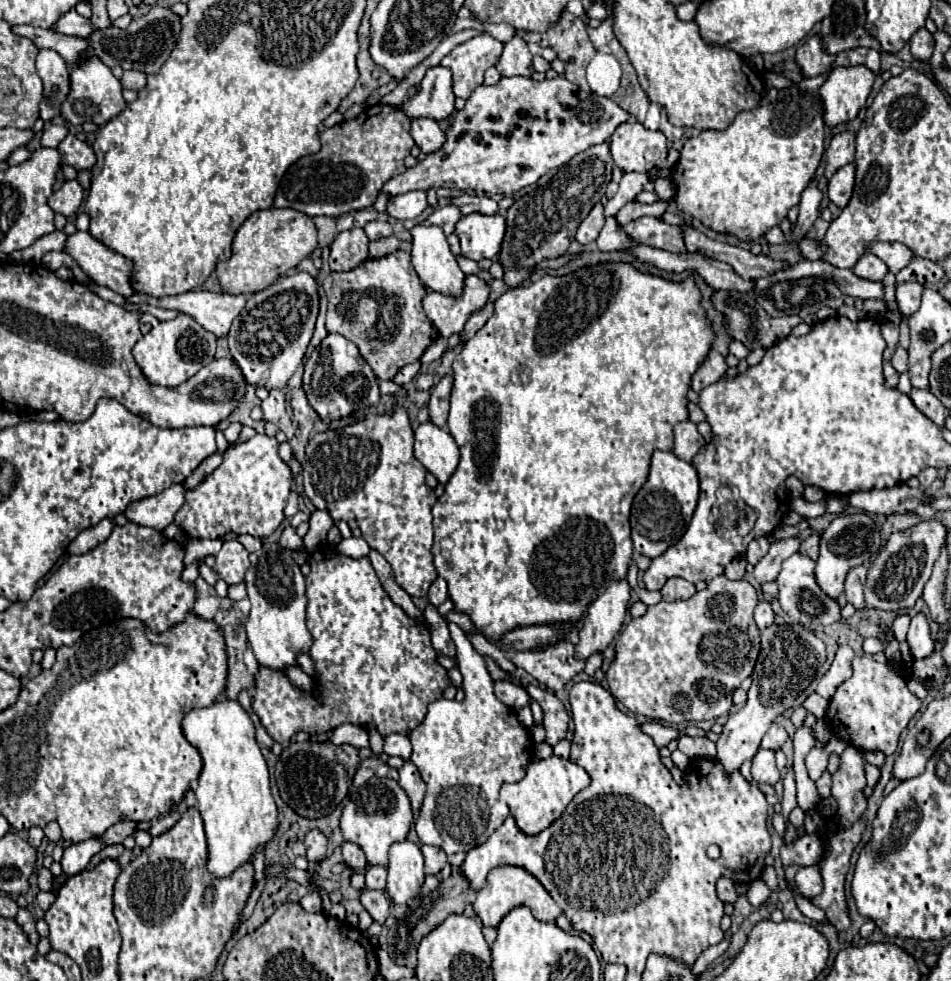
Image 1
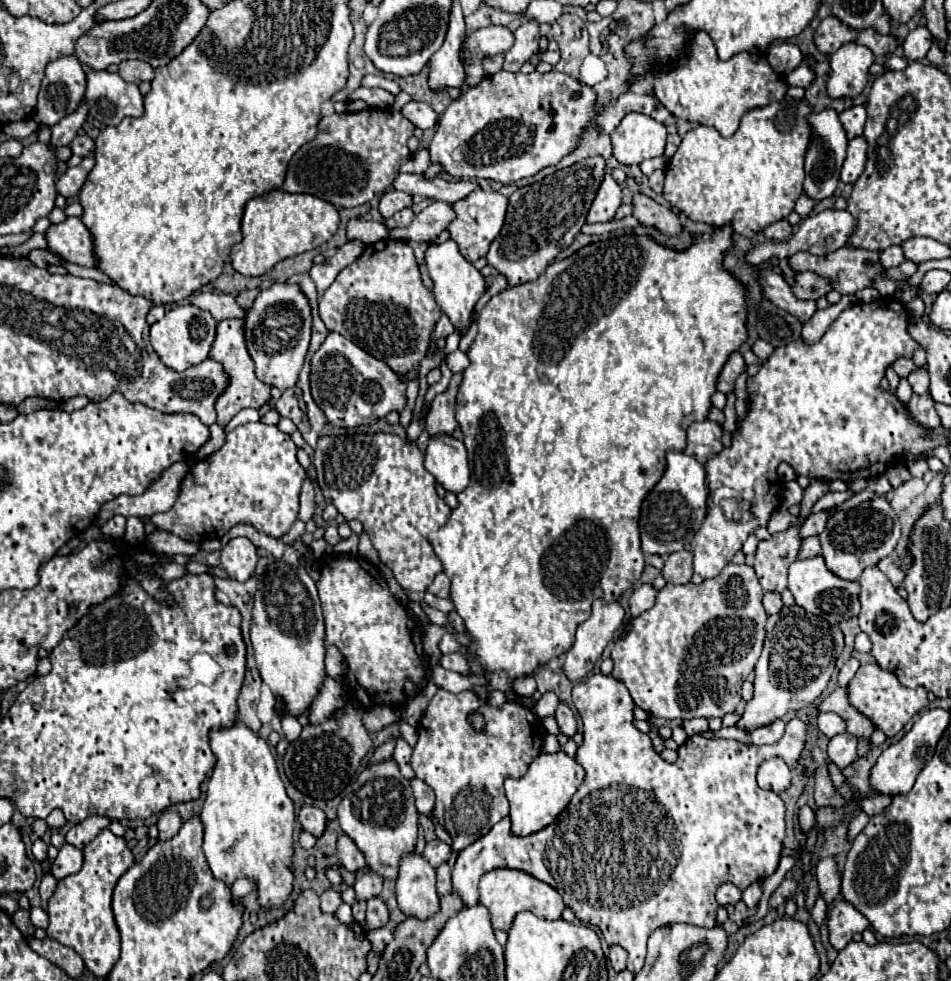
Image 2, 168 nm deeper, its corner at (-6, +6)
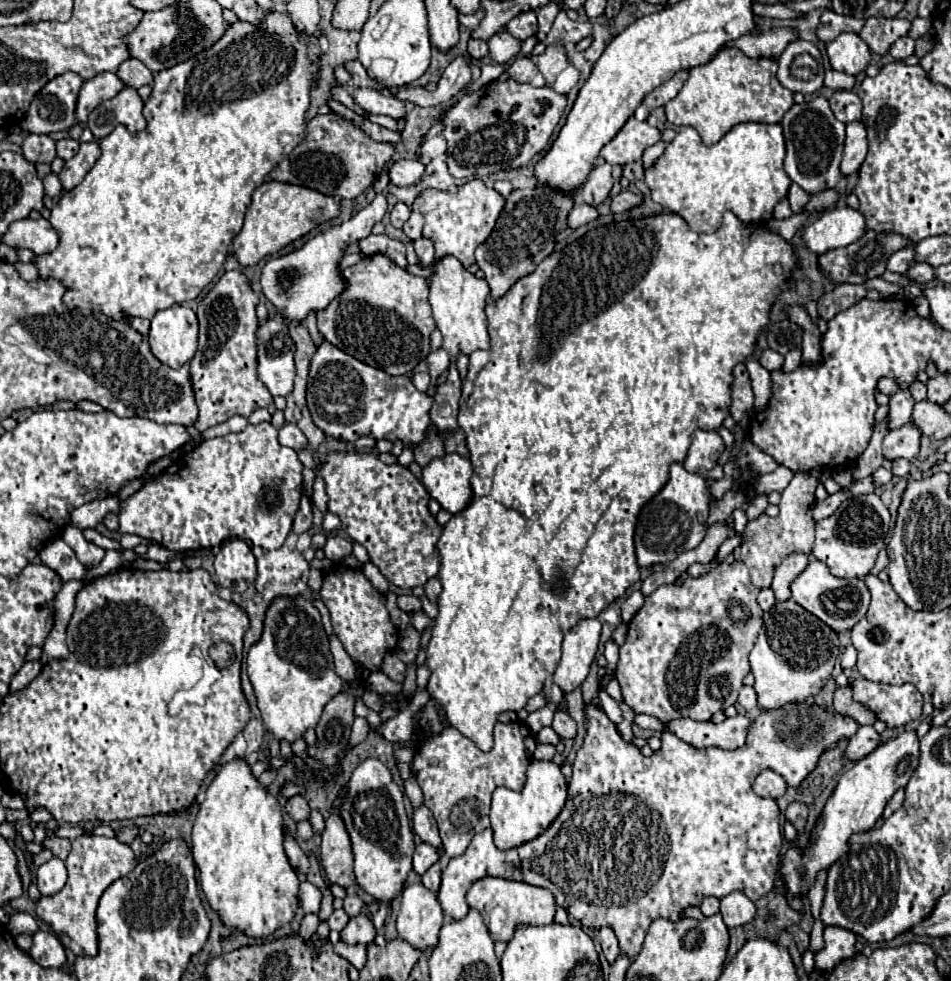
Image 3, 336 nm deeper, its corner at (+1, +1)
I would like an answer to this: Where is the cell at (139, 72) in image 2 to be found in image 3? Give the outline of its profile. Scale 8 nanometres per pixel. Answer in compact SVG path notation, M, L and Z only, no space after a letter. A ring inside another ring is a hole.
M126 59L118 67L116 75L118 79L122 79L124 85L134 87L134 89L140 89L142 85L152 85L152 79L154 79L152 71L146 65L142 65L138 59Z

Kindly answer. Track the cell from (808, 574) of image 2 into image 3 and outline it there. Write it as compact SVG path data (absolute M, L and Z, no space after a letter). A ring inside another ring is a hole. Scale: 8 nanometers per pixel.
M810 559L808 567L794 579L790 589L792 589L792 599L800 607L822 619L834 631L850 631L866 615L870 605L870 593L864 587L862 579L838 579L818 559Z

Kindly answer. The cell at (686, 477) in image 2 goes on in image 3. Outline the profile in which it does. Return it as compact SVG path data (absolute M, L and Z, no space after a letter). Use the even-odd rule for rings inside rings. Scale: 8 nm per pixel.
M682 463L670 465L670 479L668 483L644 505L636 523L636 555L640 567L650 567L654 563L670 563L680 553L698 547L704 539L704 523L710 511L710 491L706 487L704 477L696 473L688 473Z

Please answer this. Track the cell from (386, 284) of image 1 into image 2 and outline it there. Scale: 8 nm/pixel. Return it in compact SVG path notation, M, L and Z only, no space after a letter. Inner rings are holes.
M381 240L369 244L353 264L345 266L339 272L335 282L319 298L319 316L327 330L343 334L377 360L383 360L393 372L407 374L427 356L431 346L431 332L441 318L441 308L437 306L431 290L427 290L421 282L421 274L411 246L401 240Z

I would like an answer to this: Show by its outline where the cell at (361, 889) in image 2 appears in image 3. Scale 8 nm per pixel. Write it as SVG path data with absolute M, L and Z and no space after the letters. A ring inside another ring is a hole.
M352 893L352 895L346 895L344 897L344 911L350 915L350 917L356 917L362 913L362 907L364 907L364 901L360 895Z

